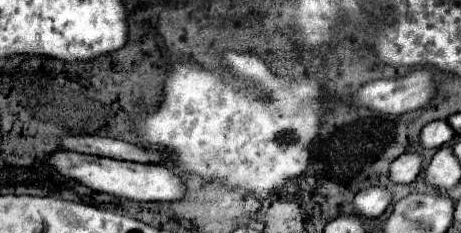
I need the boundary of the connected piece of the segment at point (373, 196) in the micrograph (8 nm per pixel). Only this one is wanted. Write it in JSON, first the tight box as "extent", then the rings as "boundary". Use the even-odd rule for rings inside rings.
{"extent":[353,185,393,217],"boundary":[[[379,185],[367,187],[355,195],[355,201],[353,201],[355,213],[365,217],[379,217],[389,207],[391,197],[393,195],[387,187],[379,187]]]}

